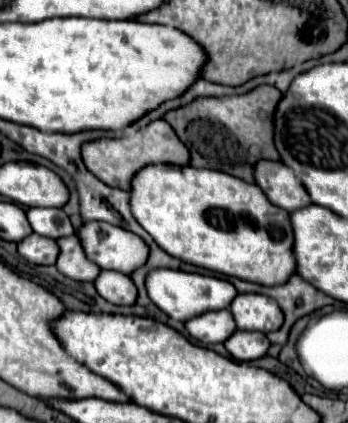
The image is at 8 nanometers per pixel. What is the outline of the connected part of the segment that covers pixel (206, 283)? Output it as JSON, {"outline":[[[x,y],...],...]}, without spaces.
{"outline":[[[152,269],[152,273],[146,275],[146,291],[150,301],[176,321],[186,321],[188,317],[196,317],[208,309],[226,309],[232,303],[232,297],[238,295],[236,287],[226,279],[174,269]]]}

